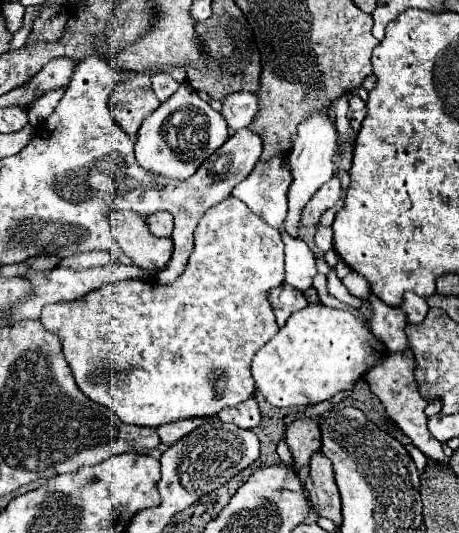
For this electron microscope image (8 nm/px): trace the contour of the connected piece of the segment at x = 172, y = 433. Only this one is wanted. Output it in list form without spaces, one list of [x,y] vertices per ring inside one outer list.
[[[184,419],[182,423],[166,423],[160,429],[156,429],[156,433],[160,435],[160,441],[162,443],[172,445],[172,443],[176,443],[178,439],[182,439],[184,435],[188,435],[190,431],[194,431],[196,427],[200,427],[206,421],[210,421],[210,419],[194,419],[194,421]]]

